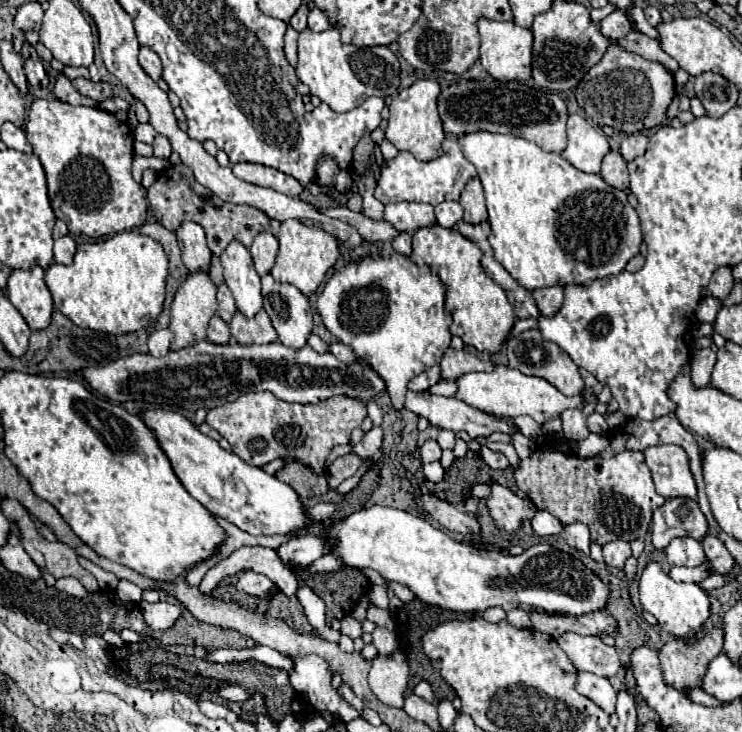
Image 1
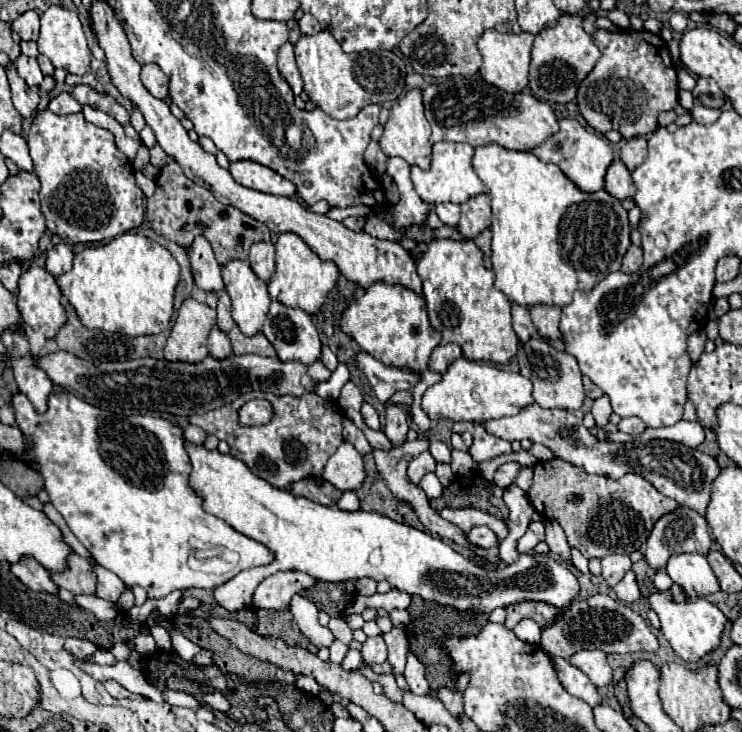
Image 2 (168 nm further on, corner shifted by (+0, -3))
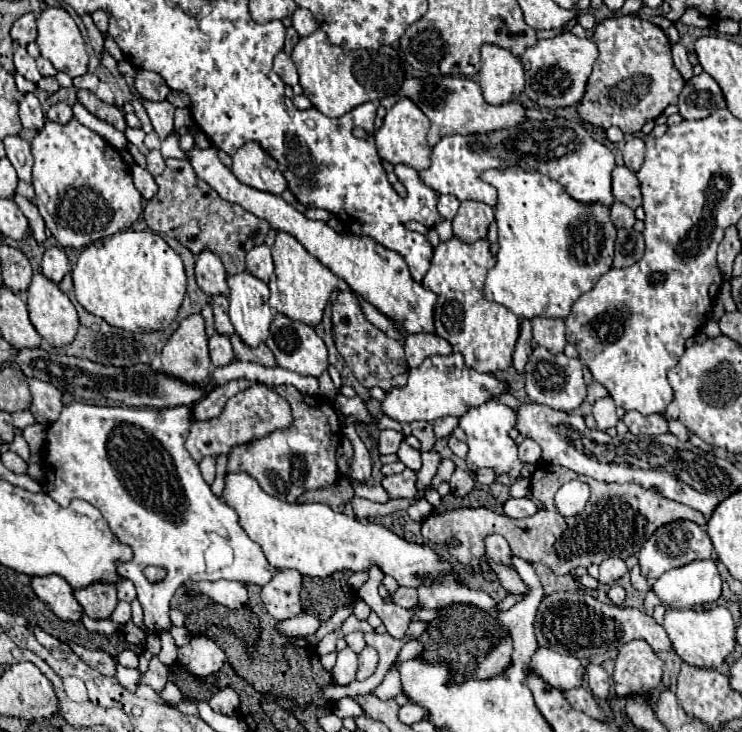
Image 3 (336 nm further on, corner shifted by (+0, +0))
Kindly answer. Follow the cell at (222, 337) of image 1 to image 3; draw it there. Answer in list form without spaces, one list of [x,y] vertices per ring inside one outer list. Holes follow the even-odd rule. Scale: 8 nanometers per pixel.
[[[215,333],[209,339],[209,353],[211,353],[211,363],[215,367],[223,367],[229,365],[233,361],[233,349],[231,349],[231,341],[227,335]]]

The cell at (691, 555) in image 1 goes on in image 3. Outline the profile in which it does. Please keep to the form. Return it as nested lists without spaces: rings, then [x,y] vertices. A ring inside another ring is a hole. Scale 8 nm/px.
[[[703,559],[663,573],[655,583],[657,597],[675,609],[713,603],[721,595],[721,577],[713,559]]]

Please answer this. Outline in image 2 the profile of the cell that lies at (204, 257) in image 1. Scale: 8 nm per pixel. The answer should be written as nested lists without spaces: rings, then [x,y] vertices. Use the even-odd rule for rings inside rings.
[[[203,236],[193,240],[189,248],[189,260],[197,288],[205,292],[221,292],[225,288],[221,280],[221,264],[215,260],[213,248]]]

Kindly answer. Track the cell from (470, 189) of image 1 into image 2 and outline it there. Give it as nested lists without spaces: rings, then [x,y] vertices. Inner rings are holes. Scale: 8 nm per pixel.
[[[487,194],[473,196],[465,204],[461,204],[461,220],[457,228],[465,238],[475,238],[489,226],[491,226],[491,204]]]

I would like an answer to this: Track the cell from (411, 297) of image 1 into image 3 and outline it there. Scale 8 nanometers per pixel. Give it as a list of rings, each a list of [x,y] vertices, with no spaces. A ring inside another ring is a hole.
[[[385,429],[379,433],[379,451],[381,453],[397,453],[401,441],[403,441],[403,433],[395,431],[395,429]]]

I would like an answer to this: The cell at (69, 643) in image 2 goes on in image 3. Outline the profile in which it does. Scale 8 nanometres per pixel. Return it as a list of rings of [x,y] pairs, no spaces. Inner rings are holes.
[[[69,643],[69,647],[73,649],[73,653],[75,653],[81,661],[85,661],[89,667],[97,669],[97,671],[103,673],[105,677],[113,677],[113,675],[115,675],[115,661],[113,661],[113,657],[107,655],[105,651],[99,651],[99,649],[91,651],[91,649],[87,649],[87,647],[79,647],[77,643]]]

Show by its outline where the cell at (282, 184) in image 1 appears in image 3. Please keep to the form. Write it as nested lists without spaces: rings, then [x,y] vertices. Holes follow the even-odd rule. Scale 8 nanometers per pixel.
[[[247,143],[237,149],[231,165],[233,175],[259,191],[281,195],[287,189],[287,181],[277,167],[277,161],[267,155],[259,143]]]

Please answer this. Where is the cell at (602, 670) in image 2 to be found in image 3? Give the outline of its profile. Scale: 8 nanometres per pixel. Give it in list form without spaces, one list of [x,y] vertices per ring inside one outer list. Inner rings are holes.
[[[587,663],[585,669],[587,669],[587,683],[589,683],[593,695],[599,697],[599,699],[605,699],[609,695],[609,675],[607,675],[607,671],[601,665],[595,665],[595,663]]]

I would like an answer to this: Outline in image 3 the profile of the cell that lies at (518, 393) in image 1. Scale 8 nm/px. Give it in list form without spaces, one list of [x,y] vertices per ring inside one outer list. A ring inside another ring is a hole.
[[[457,351],[447,357],[427,357],[421,367],[409,371],[409,379],[405,389],[391,389],[387,393],[387,399],[381,403],[383,413],[399,423],[411,423],[411,421],[435,421],[439,417],[455,415],[461,417],[469,409],[479,407],[487,401],[493,401],[501,393],[509,391],[509,383],[499,379],[493,373],[477,373],[473,369],[467,369],[463,363],[463,355]]]

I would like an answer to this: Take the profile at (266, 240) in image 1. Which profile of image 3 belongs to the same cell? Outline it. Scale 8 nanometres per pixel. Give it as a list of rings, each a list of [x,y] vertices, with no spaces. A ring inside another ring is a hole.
[[[257,245],[247,251],[247,271],[265,283],[269,281],[269,277],[273,275],[273,259],[267,245]]]

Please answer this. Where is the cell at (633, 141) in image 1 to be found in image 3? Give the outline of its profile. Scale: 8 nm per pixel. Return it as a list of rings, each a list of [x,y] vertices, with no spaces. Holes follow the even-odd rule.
[[[633,137],[625,143],[623,147],[623,159],[625,159],[625,165],[631,169],[631,171],[639,171],[643,159],[645,159],[645,141],[639,139],[639,137]]]

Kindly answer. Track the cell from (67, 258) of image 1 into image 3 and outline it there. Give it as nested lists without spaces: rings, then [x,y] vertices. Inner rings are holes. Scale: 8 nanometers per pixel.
[[[49,247],[43,255],[43,263],[41,263],[41,273],[45,277],[49,277],[51,281],[59,283],[63,279],[65,273],[71,271],[71,263],[67,259],[67,253],[63,247]]]

